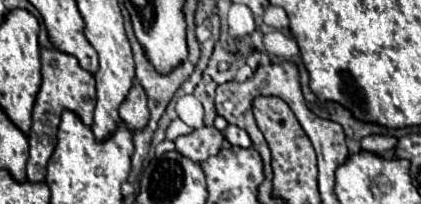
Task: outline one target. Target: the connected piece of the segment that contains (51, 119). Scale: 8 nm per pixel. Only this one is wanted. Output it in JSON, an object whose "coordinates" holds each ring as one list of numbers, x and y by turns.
{"coordinates":[[41,49,41,73,43,83,35,99,33,107,33,125,29,133,29,161,27,161,27,179,29,181,45,181,47,173,47,161,53,155,55,143,57,143,57,125,61,119,63,109,69,109,77,115,81,115,83,123,93,123,93,109,95,109,95,79,89,71,81,69,77,59,69,53,63,53,59,49]]}

